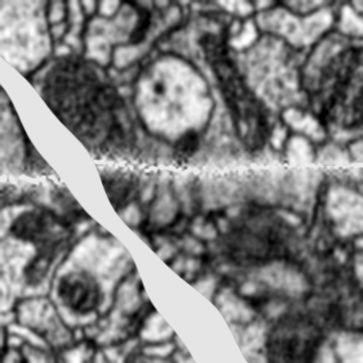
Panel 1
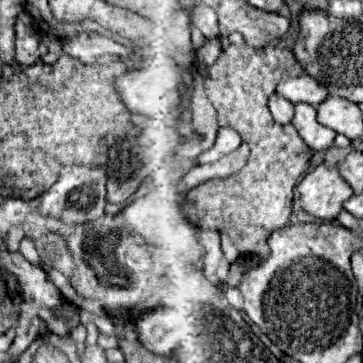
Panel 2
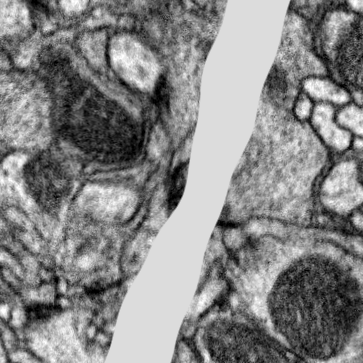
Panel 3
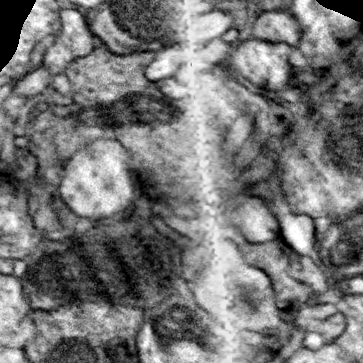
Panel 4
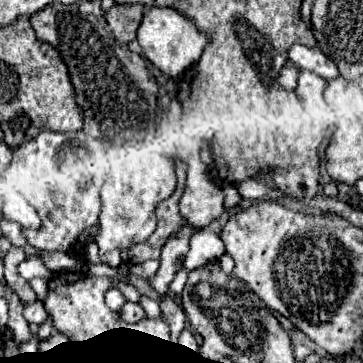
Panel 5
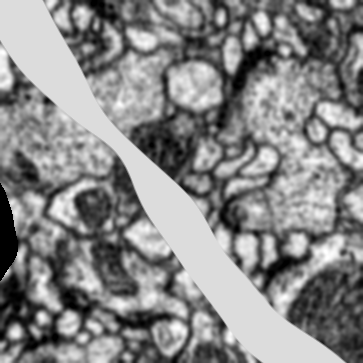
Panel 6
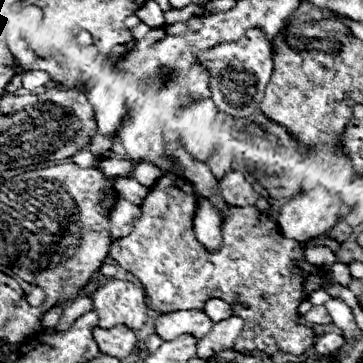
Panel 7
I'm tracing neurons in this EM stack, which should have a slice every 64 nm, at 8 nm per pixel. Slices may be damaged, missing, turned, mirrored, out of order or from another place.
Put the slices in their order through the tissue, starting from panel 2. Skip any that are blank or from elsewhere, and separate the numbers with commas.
2, 6, 7, 3, 5, 4, 1

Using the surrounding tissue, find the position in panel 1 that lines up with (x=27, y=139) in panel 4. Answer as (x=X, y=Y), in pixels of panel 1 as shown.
(x=188, y=17)

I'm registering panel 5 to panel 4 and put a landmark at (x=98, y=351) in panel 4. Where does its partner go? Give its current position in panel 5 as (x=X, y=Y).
(x=17, y=102)

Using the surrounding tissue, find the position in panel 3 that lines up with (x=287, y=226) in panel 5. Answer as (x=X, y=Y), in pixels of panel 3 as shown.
(x=284, y=260)

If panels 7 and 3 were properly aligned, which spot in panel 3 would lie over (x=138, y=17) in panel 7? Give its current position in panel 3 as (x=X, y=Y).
(x=56, y=299)

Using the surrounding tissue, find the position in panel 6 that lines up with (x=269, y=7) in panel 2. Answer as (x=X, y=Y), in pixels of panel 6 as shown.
(x=322, y=25)

